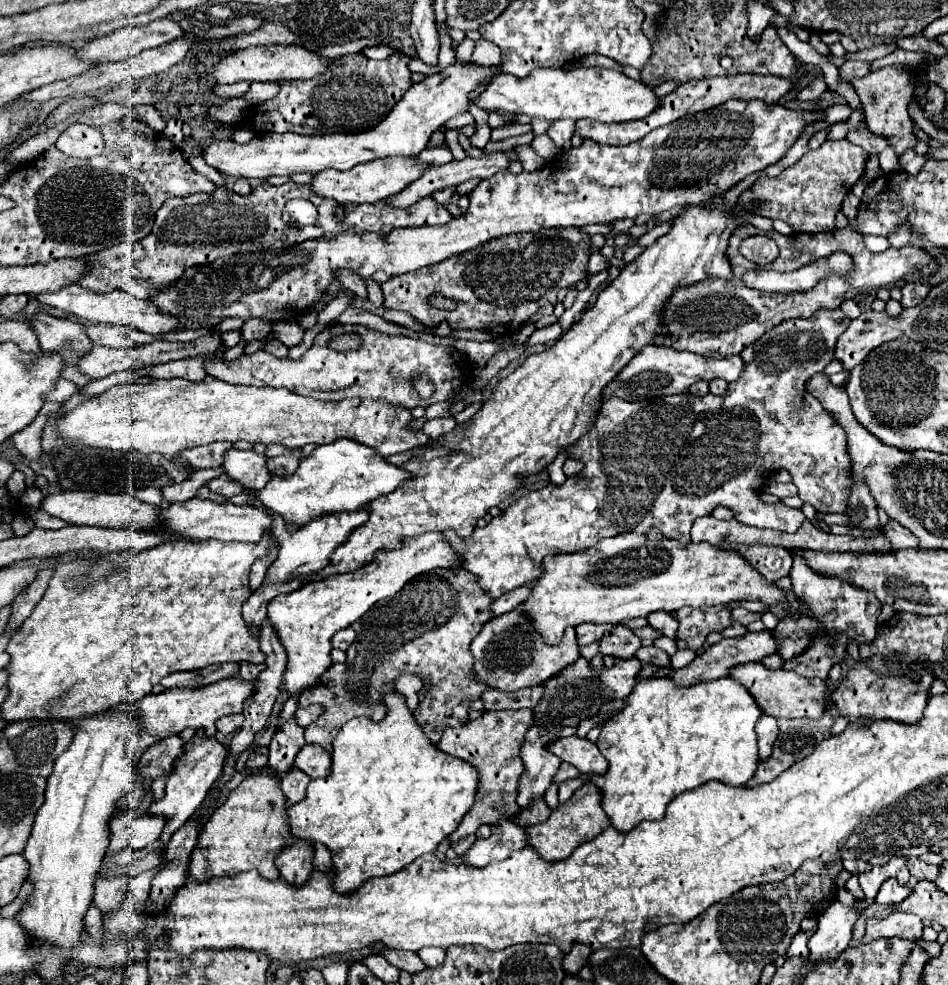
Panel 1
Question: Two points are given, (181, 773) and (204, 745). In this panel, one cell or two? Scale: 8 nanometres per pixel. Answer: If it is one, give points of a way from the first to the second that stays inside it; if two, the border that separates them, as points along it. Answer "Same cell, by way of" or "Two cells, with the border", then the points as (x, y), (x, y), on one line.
Same cell, by way of (190, 758)

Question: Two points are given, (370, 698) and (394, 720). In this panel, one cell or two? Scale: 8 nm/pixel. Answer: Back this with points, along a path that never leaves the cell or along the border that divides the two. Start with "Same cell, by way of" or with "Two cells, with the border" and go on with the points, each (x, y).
Two cells, with the border (334, 739), (338, 735), (340, 728), (354, 718), (368, 717), (373, 721), (383, 720), (387, 710), (382, 702), (382, 696), (395, 690)

